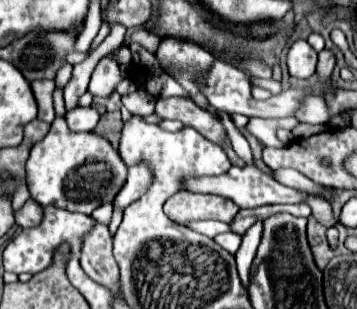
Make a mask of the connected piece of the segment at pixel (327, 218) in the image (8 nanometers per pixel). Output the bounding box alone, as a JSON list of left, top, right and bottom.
[306,197,334,227]

